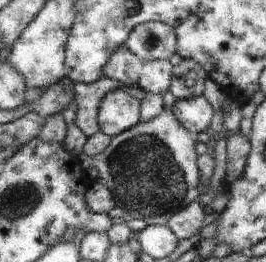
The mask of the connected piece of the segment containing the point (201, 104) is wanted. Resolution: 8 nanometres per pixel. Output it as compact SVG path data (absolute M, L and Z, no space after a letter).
M206 96L192 97L188 100L178 99L170 109L191 134L209 133L214 108Z

